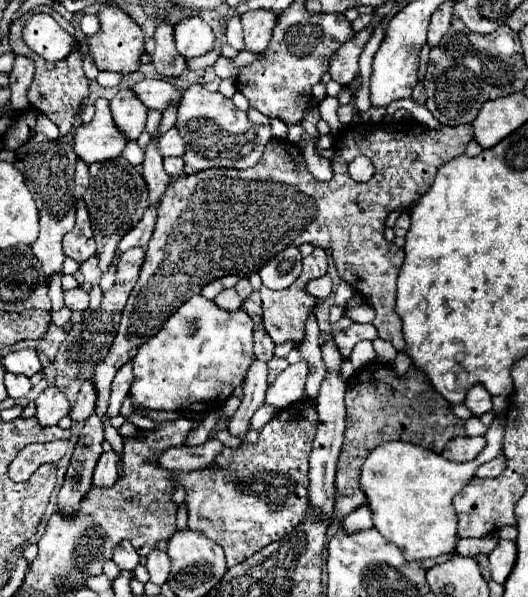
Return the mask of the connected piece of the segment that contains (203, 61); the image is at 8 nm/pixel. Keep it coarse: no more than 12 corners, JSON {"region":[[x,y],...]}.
{"region":[[213,50],[211,54],[189,58],[189,70],[205,70],[211,66],[219,52]]}

